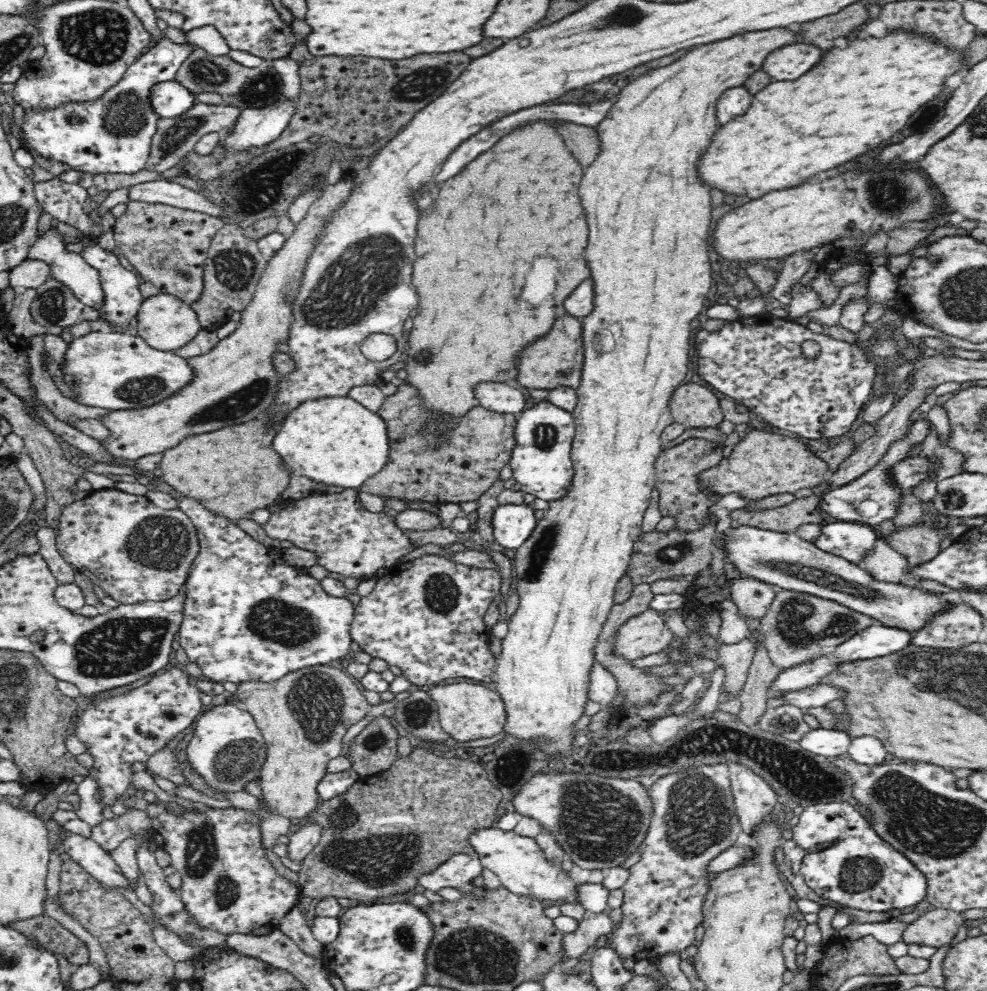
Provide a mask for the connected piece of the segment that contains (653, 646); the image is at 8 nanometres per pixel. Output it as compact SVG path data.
M649 609L621 624L614 633L611 656L638 660L670 646L672 631L664 625L658 611Z

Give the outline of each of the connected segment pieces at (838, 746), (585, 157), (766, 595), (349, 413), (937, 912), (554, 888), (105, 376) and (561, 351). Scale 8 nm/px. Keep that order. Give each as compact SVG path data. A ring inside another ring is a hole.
M820 727L808 732L799 744L808 753L812 752L812 754L828 757L831 760L832 758L838 758L838 756L846 756L852 740L853 738L846 732Z
M568 124L560 128L560 134L582 166L590 166L598 158L602 141L598 139L598 131L595 127Z
M743 577L736 579L730 586L734 605L738 607L738 611L744 619L764 616L774 595L782 589L754 578Z
M349 396L306 400L282 422L274 436L274 448L300 476L344 489L360 488L389 459L389 440L382 417Z
M933 908L906 925L901 941L906 945L921 945L940 948L950 944L965 921L963 913L945 908Z
M497 826L480 827L474 829L469 834L469 843L474 849L475 854L478 855L483 868L488 868L488 870L492 870L494 874L497 874L501 884L508 888L508 890L518 895L534 897L545 903L560 904L566 901L576 901L576 903L578 903L578 897L576 897L575 890L578 884L575 884L572 880L573 872L565 873L562 871L560 865L554 866L553 864L550 864L534 838L520 836L514 833L514 831L502 830Z
M90 332L74 337L60 365L62 380L78 404L110 411L149 407L181 389L192 376L189 364L172 351L152 348L134 332Z
M564 316L554 322L550 332L526 344L514 358L516 366L515 380L524 388L532 390L548 390L556 385L566 385L575 389L579 384L579 376L583 363L582 322L573 316Z

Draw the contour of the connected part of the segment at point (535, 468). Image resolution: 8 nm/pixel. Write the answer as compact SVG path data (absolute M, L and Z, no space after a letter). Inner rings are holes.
M546 400L533 404L517 415L513 428L515 445L509 465L514 480L520 484L522 490L546 502L560 498L567 491L574 474L571 448L575 430L571 412Z

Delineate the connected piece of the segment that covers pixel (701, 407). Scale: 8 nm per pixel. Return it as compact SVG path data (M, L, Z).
M697 383L677 386L671 396L669 409L675 422L683 424L686 429L716 427L724 419L718 398Z

